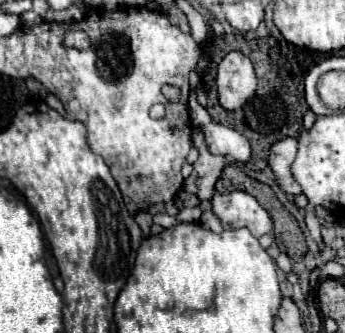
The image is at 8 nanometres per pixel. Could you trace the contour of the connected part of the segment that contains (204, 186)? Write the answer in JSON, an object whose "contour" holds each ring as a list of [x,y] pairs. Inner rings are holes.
{"contour":[[[197,128],[193,136],[193,146],[199,148],[199,158],[193,164],[193,174],[185,180],[183,190],[195,194],[199,200],[211,200],[215,194],[215,182],[225,168],[223,156],[213,156],[203,140],[203,132]]]}

